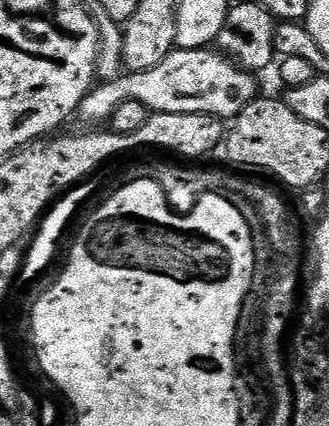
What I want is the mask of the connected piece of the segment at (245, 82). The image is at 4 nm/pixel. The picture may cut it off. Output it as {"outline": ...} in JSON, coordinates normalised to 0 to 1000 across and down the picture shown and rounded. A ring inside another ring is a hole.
{"outline":[[[532,115],[462,162],[395,167],[289,202],[243,237],[231,263],[261,293],[331,291],[340,265],[377,237],[426,237],[456,265],[620,265],[678,284],[708,284],[766,235],[787,230],[769,174],[736,164],[708,138],[650,115],[556,120]]]}

